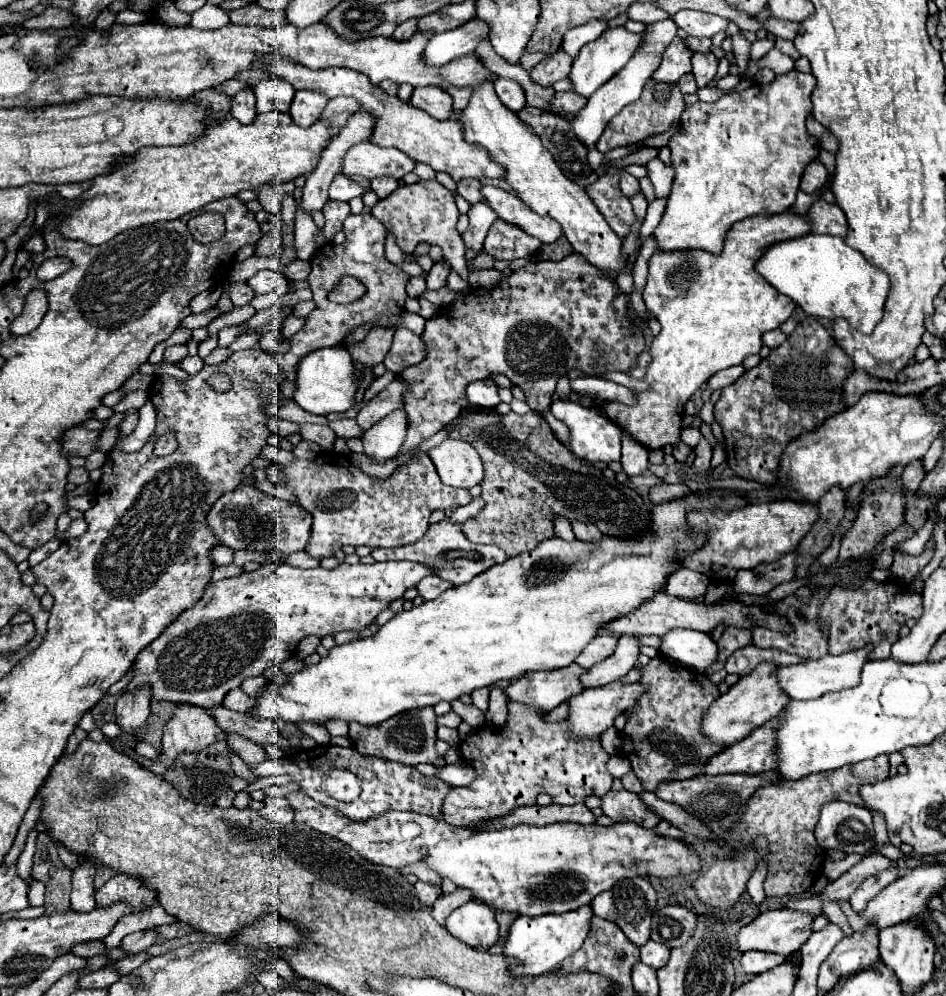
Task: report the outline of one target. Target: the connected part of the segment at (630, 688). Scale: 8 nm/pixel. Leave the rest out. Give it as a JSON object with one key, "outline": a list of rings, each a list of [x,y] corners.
{"outline":[[[611,682],[599,688],[585,688],[583,692],[575,694],[569,698],[569,722],[571,722],[571,732],[577,738],[599,738],[609,726],[613,726],[613,720],[643,696],[647,688],[643,684],[633,682],[633,684],[623,684],[623,682]]]}

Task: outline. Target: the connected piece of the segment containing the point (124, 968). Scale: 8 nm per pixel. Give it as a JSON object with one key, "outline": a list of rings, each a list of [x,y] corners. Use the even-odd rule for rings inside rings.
{"outline":[[[141,952],[141,954],[135,954],[133,958],[127,958],[127,960],[119,960],[119,962],[113,962],[111,966],[113,966],[113,968],[119,968],[121,976],[125,976],[125,974],[133,972],[135,968],[139,968],[139,966],[143,964],[143,960],[147,960],[147,958],[149,958],[149,956],[147,956],[147,952]]]}

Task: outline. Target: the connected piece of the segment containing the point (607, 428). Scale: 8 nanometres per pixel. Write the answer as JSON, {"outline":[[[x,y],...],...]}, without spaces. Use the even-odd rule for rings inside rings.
{"outline":[[[553,400],[551,412],[557,420],[561,420],[569,428],[569,438],[563,442],[575,456],[587,462],[615,462],[621,456],[621,430],[599,410],[585,408],[575,400]]]}

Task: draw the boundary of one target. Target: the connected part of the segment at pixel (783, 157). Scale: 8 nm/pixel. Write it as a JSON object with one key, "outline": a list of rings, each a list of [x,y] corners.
{"outline":[[[791,70],[789,74],[775,76],[771,84],[753,84],[743,92],[729,92],[721,96],[717,102],[695,102],[683,110],[681,130],[669,140],[675,182],[665,214],[655,230],[661,252],[703,248],[711,254],[719,254],[723,250],[727,230],[735,222],[757,214],[779,214],[793,206],[803,168],[815,160],[821,150],[819,140],[805,128],[805,120],[811,114],[813,88],[813,74]]]}

